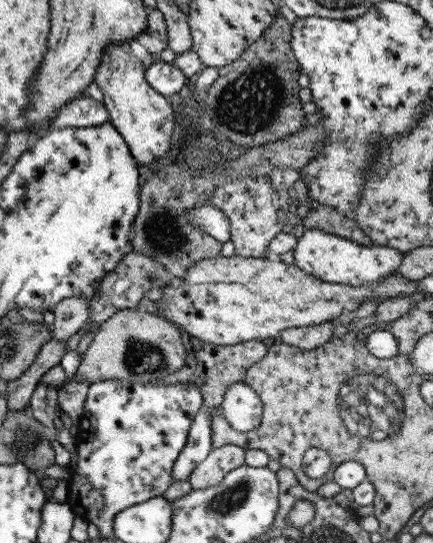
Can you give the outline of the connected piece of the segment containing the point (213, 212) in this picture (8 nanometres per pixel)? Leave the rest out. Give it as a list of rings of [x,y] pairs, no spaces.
[[[201,204],[188,209],[188,221],[203,232],[217,239],[221,244],[231,241],[230,221],[225,213],[214,205]]]

